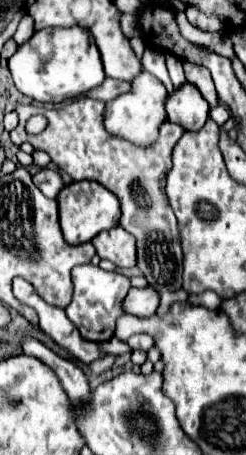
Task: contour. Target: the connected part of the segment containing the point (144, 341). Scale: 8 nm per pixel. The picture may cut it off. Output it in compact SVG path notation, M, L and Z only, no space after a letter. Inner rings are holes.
M135 334L127 340L127 344L131 346L131 350L143 350L147 352L153 346L153 338L149 334Z

